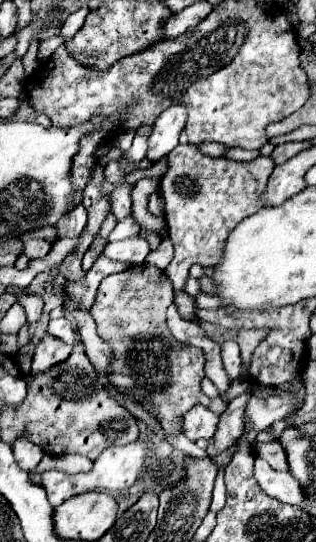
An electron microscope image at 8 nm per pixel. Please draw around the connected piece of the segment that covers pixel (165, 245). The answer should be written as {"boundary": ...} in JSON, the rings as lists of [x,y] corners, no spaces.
{"boundary":[[[163,238],[161,246],[147,256],[147,262],[153,264],[153,266],[157,266],[159,270],[165,270],[171,260],[173,260],[173,244],[171,244],[169,238]]]}

